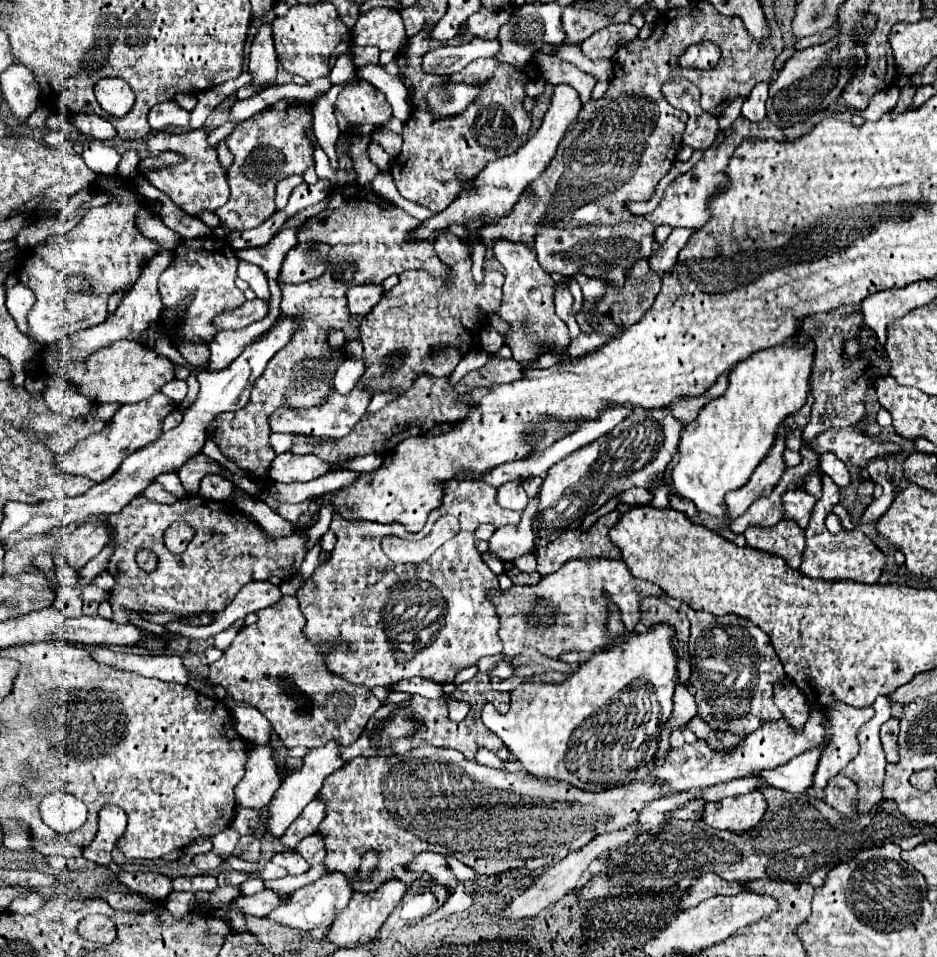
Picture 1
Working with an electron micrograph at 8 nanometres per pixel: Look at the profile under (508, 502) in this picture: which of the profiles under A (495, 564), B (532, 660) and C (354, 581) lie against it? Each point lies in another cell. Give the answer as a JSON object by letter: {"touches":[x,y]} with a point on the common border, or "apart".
{"A":"apart","B":"apart","C":{"touches":[503,506]}}

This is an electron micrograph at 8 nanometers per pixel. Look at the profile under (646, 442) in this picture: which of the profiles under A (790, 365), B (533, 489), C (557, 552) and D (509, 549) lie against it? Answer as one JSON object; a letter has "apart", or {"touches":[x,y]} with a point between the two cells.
{"A":{"touches":[676,449]},"B":{"touches":[541,487]},"C":{"touches":[556,536]},"D":{"touches":[532,521]}}

